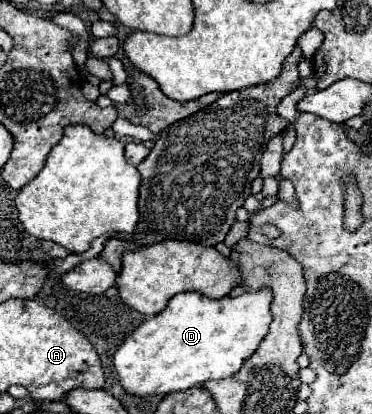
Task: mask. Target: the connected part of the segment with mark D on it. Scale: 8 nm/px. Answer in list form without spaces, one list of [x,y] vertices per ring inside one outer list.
[[[248,291],[240,297],[208,299],[202,293],[178,293],[156,317],[140,323],[114,353],[114,373],[130,395],[166,395],[198,387],[208,379],[234,375],[268,333],[272,293]]]

